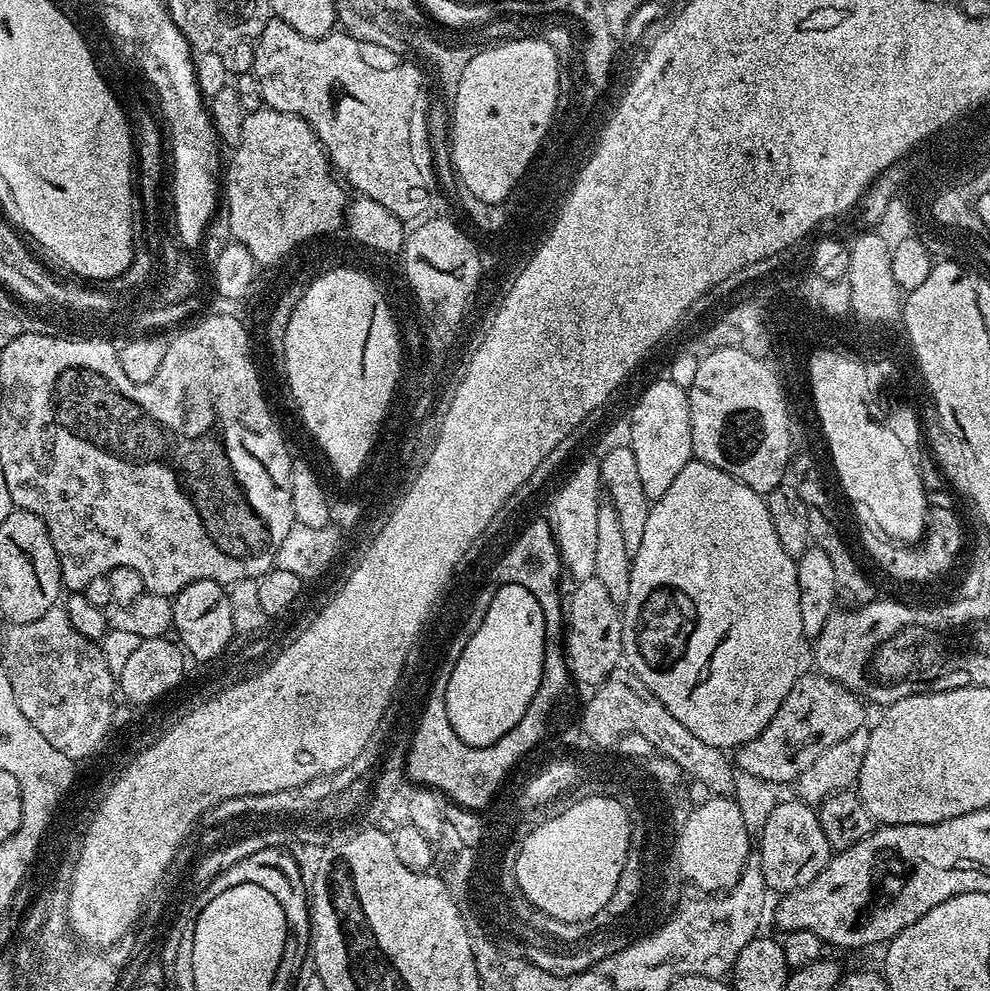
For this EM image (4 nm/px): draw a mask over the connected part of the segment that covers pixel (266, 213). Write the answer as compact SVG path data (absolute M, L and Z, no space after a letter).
M267 106L257 112L249 112L244 118L242 138L233 152L236 153L233 154L232 161L229 164L227 161L226 164L222 196L229 208L232 240L237 244L244 244L254 259L276 260L301 237L311 236L312 233L325 229L336 232L345 227L349 193L338 179L325 145L320 143L316 131L302 118Z

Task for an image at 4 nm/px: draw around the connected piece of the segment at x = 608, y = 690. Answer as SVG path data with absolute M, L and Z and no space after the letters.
M616 668L595 687L599 695L592 701L591 706L584 704L583 707L588 716L588 731L596 740L608 743L612 737L625 729L639 729L648 736L650 746L659 756L680 765L700 788L709 788L712 796L728 796L734 792L737 769L729 753L725 749L710 746L702 742L702 738L690 734L690 730L686 730L686 726L682 726L682 722L678 722L678 718L674 718L674 714L670 714L670 710L666 710L666 706L662 706L658 698L654 698L646 682L638 678L638 674L632 672L630 682L626 682L626 678L618 678Z

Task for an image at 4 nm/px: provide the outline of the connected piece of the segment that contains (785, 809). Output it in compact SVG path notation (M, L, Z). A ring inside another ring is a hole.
M784 798L776 804L758 831L758 859L764 886L771 891L773 888L776 894L793 892L806 886L806 882L814 882L814 878L822 874L822 870L828 866L828 861L834 855L834 849L820 825L817 809L799 798L791 799Z

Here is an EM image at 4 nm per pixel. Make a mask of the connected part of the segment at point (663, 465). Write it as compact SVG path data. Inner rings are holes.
M667 378L656 380L630 408L630 447L634 454L634 462L638 462L638 475L642 481L642 490L646 490L649 502L655 502L670 490L674 478L682 474L682 470L694 459L692 455L692 427L690 426L690 406L688 393L685 389L674 386L674 382Z

